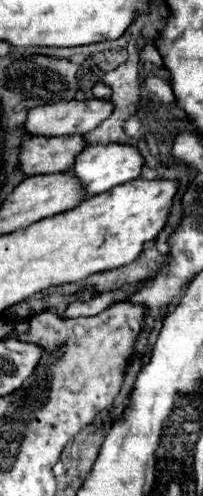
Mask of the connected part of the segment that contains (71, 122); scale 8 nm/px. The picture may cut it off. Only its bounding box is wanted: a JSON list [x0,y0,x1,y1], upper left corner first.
[24,99,112,135]

